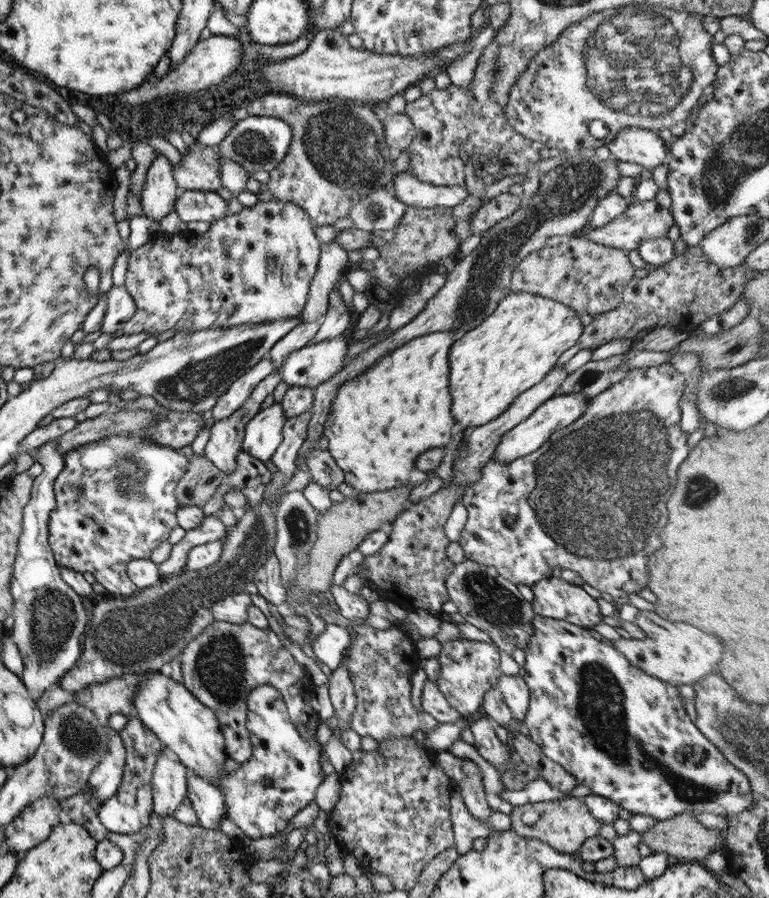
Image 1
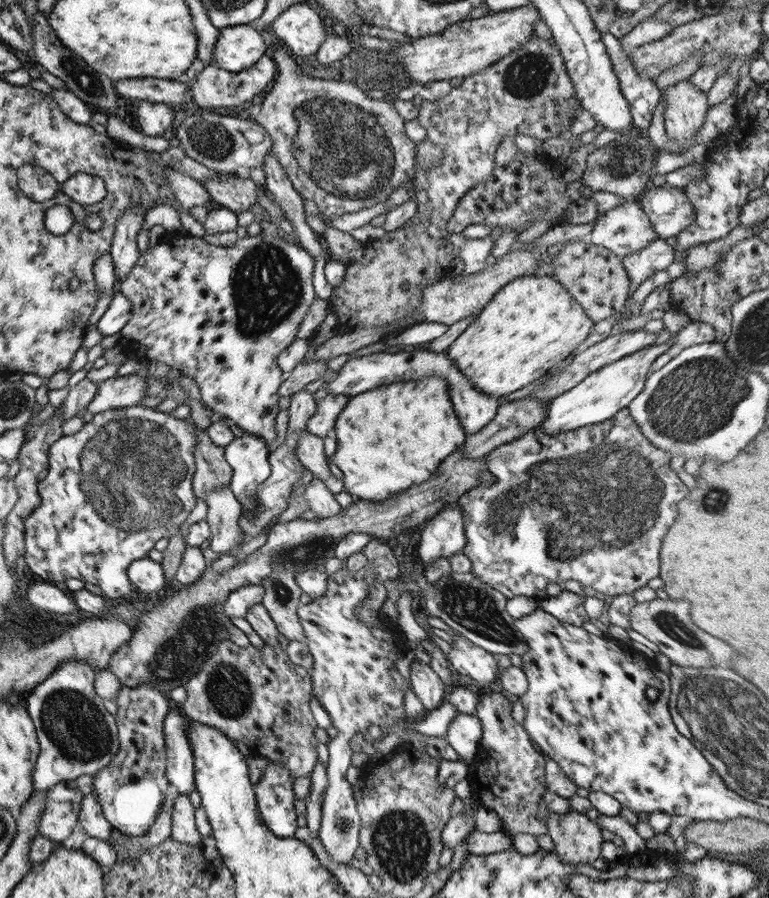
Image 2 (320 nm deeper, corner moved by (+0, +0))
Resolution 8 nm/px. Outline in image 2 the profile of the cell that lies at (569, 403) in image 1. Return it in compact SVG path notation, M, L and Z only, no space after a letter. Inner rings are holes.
M667 344L643 347L591 372L582 382L549 401L546 418L536 428L546 435L552 435L611 419L617 411L625 410L626 406L637 396L637 393L644 387L650 364L669 348L672 346L667 346Z

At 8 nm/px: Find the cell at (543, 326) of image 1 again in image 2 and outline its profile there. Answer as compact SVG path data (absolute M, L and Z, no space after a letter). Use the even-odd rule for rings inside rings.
M546 274L544 276L522 275L504 284L479 311L473 324L467 326L448 347L446 356L453 366L467 378L473 390L501 400L505 395L527 386L549 369L559 365L571 355L587 338L592 321L587 318L581 306L575 302L570 292L559 281Z

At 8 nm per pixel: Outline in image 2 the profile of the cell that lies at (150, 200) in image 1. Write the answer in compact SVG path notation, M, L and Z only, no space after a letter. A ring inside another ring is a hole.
M139 101L136 106L137 129L145 136L161 137L163 130L171 128L172 118L169 105Z

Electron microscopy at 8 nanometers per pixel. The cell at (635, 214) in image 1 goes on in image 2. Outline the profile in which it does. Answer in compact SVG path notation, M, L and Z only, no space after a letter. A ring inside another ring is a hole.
M667 183L646 190L641 196L640 209L652 224L656 238L661 240L676 237L694 221L696 213L685 191Z

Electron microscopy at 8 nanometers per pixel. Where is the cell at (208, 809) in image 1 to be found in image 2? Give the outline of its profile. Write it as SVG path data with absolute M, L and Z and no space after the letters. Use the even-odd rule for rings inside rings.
M172 704L162 720L166 748L165 774L169 787L179 795L195 790L193 783L193 753L186 735L186 716Z

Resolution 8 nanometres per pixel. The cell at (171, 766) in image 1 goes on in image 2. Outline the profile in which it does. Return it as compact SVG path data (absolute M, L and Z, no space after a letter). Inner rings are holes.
M179 795L173 799L171 806L170 837L174 841L195 845L202 838L194 824L194 808L189 802L187 795Z

